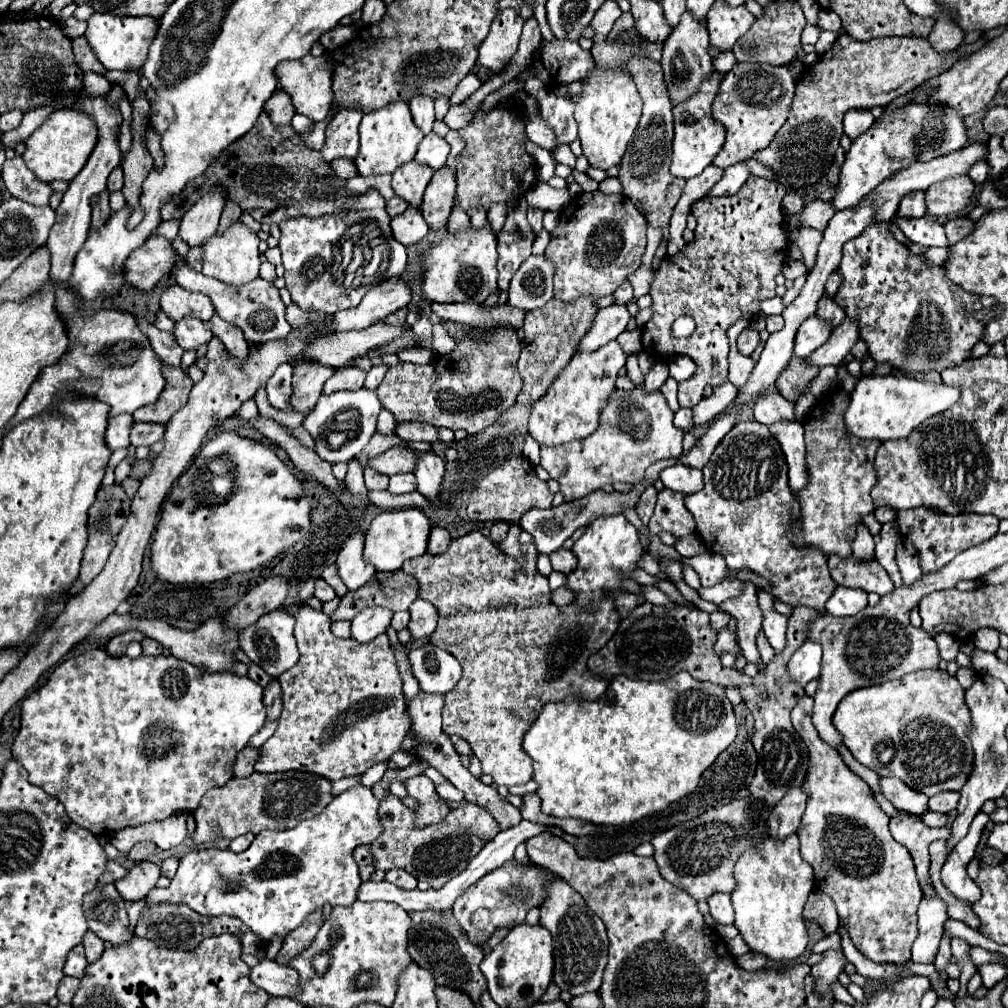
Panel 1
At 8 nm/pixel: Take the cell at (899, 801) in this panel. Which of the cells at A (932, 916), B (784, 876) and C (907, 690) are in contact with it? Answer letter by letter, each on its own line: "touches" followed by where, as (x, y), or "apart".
A: apart
B: apart
C: touches (906, 784)

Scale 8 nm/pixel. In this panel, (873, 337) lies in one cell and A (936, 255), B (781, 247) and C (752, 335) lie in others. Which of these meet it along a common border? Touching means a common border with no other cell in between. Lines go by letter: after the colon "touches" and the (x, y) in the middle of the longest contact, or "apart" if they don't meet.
A: touches (927, 263)
B: apart
C: apart

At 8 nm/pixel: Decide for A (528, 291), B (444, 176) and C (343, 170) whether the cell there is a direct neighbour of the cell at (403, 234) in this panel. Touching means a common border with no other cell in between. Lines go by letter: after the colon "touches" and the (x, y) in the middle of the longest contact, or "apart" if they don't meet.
A: apart
B: touches (424, 219)
C: apart

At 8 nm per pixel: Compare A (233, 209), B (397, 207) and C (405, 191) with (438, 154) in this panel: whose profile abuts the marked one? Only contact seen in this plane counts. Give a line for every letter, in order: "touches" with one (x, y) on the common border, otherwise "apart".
A: apart
B: apart
C: touches (424, 163)

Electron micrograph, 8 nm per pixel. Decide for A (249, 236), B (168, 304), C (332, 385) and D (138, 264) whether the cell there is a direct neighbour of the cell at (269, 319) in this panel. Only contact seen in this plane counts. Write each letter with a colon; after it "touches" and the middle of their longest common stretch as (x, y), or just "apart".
A: touches (227, 283)
B: touches (198, 291)
C: apart
D: touches (173, 263)

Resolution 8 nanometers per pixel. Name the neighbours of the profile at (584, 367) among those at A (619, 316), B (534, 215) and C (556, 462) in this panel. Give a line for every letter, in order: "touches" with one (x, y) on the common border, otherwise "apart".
A: touches (599, 347)
B: apart
C: touches (587, 435)

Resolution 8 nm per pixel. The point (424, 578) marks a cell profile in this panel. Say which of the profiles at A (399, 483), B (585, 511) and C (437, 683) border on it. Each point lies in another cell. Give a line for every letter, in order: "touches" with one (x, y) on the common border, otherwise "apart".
A: apart
B: touches (532, 539)
C: touches (455, 658)

